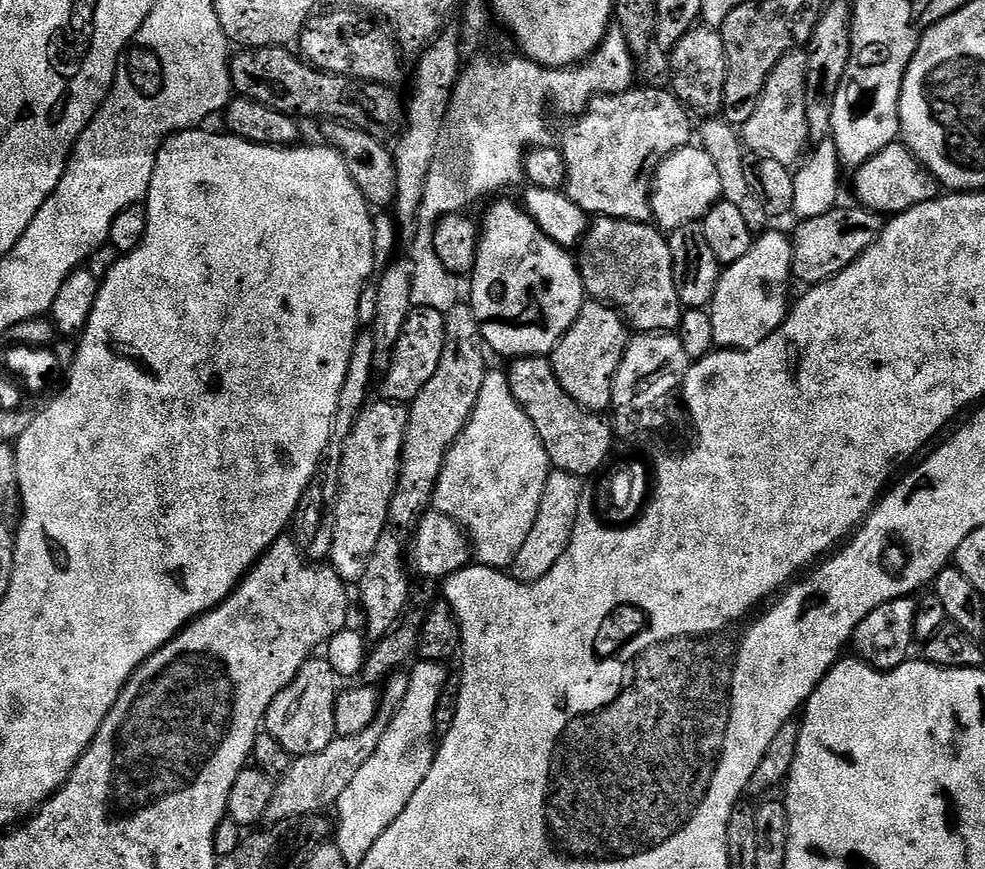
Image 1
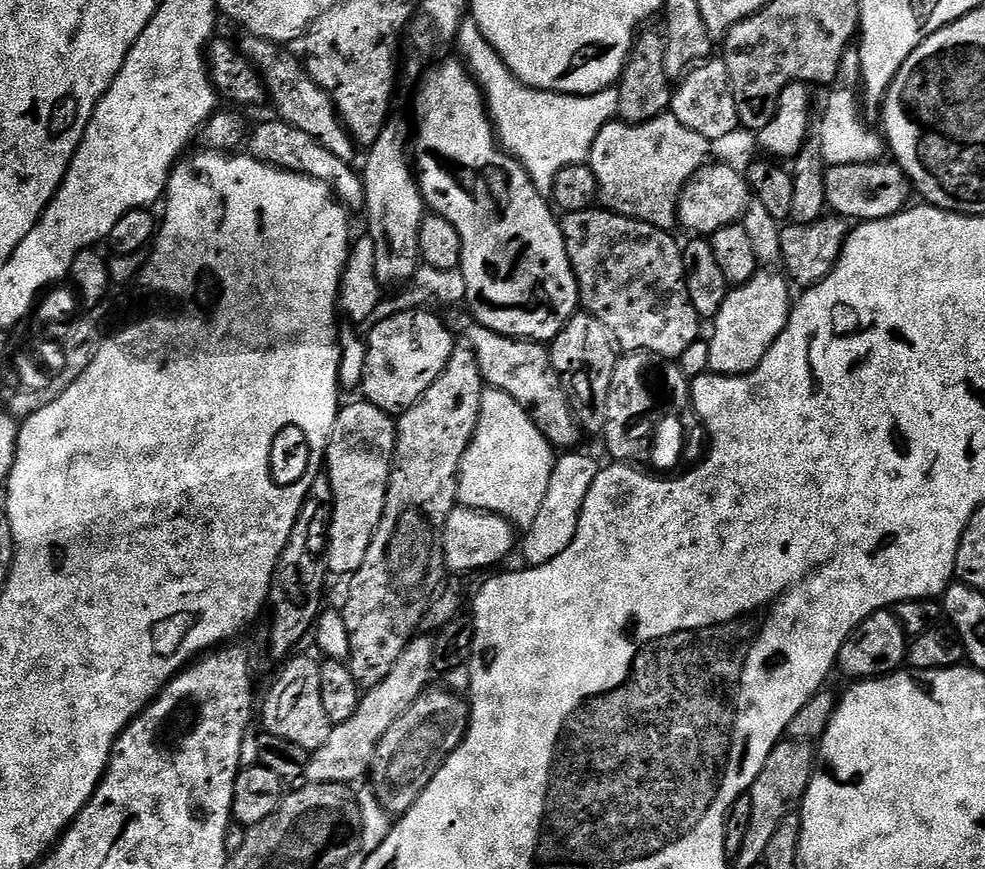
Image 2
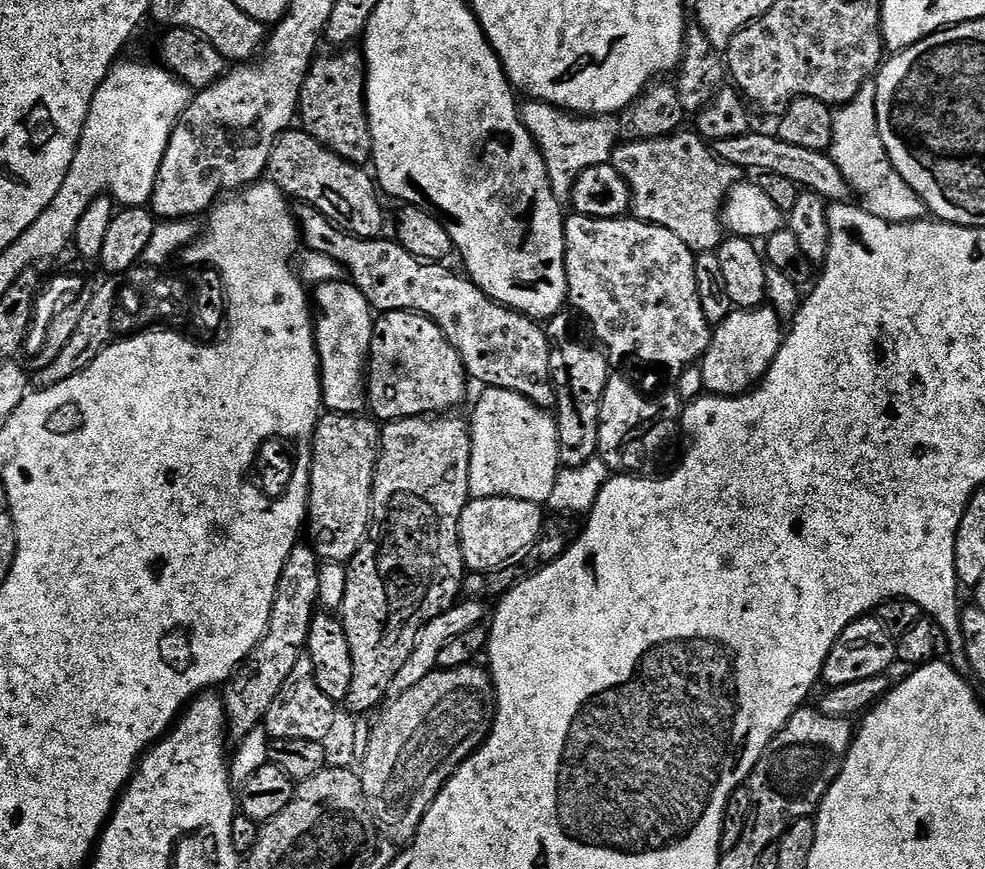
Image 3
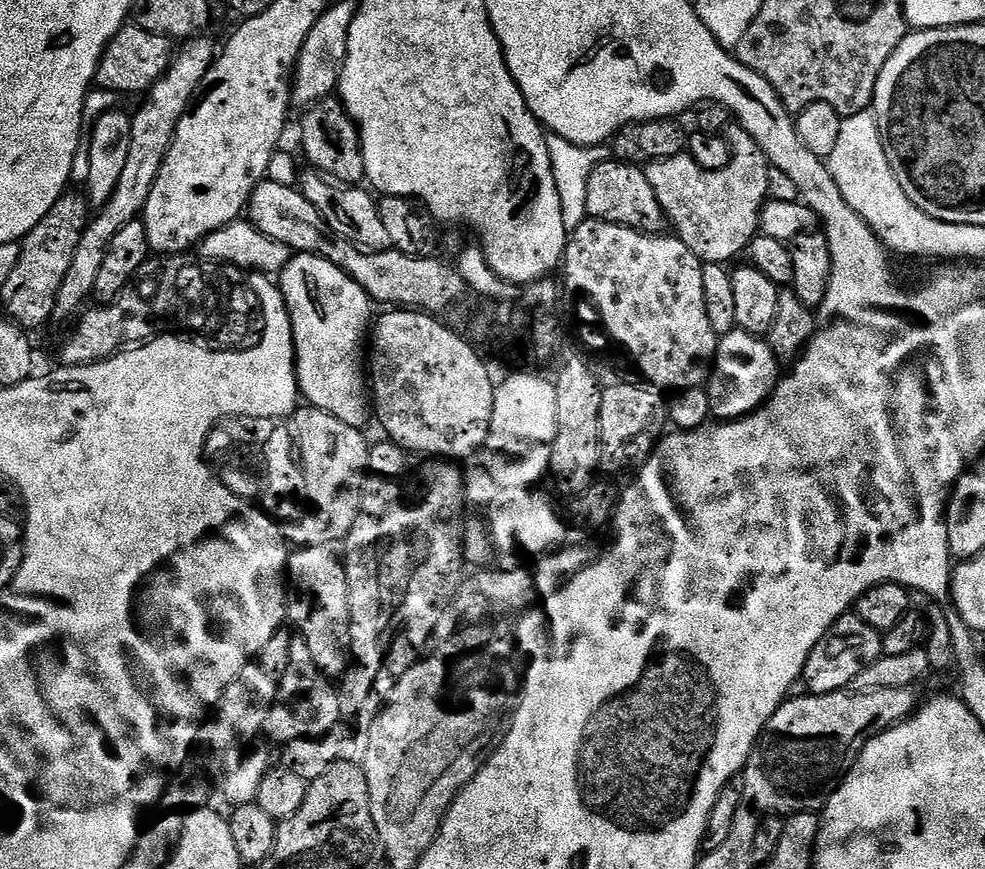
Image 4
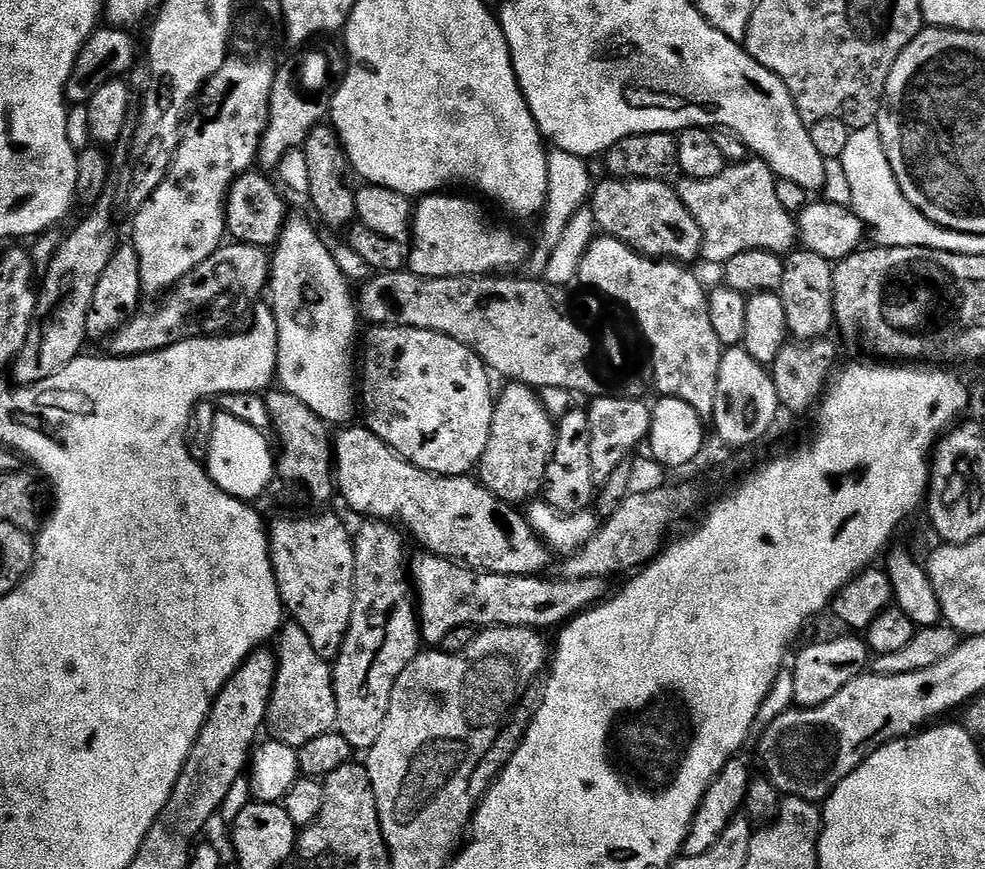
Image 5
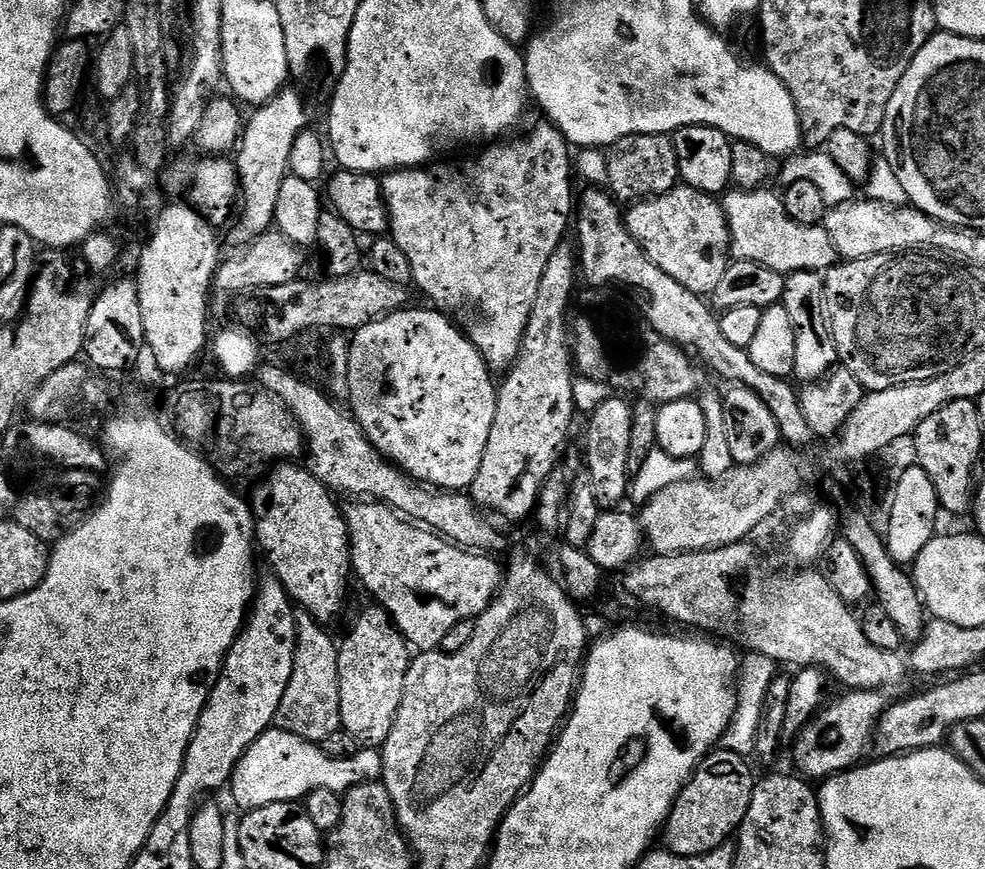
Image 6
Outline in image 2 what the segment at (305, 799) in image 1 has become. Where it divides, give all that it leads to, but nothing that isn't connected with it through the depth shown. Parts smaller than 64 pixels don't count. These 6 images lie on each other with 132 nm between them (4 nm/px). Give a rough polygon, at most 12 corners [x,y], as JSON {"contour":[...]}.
{"contour":[[417,634],[308,757],[314,784],[369,775],[382,734],[433,683]]}

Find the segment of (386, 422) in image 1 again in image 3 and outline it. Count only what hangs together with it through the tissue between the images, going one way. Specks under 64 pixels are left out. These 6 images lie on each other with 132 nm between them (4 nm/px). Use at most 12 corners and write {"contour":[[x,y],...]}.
{"contour":[[316,423],[311,547],[347,565],[372,522],[381,425]]}

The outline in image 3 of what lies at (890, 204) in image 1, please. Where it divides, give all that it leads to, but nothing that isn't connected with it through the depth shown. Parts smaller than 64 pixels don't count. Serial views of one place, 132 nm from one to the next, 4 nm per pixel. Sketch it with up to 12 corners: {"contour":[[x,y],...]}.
{"contour":[[750,130],[715,141],[716,159],[778,174],[826,202],[850,189],[828,152]]}

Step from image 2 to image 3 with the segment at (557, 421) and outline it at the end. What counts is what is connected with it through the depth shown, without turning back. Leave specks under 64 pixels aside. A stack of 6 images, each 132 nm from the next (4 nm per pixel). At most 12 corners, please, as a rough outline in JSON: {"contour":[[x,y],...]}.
{"contour":[[297,203],[326,254],[380,314],[430,318],[484,388],[556,407],[553,345],[395,239],[363,240]]}

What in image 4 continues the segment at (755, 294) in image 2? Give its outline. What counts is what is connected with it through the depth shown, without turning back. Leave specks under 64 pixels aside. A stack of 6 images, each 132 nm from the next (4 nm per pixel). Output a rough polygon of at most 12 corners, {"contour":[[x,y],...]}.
{"contour":[[719,337],[706,381],[711,415],[757,412],[778,383],[767,339]]}

